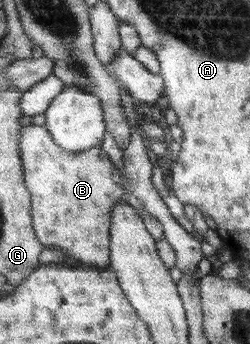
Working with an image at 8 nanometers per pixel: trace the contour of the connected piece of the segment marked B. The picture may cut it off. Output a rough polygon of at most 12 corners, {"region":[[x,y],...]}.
{"region":[[22,128],[39,242],[112,266],[127,190],[101,145]]}

